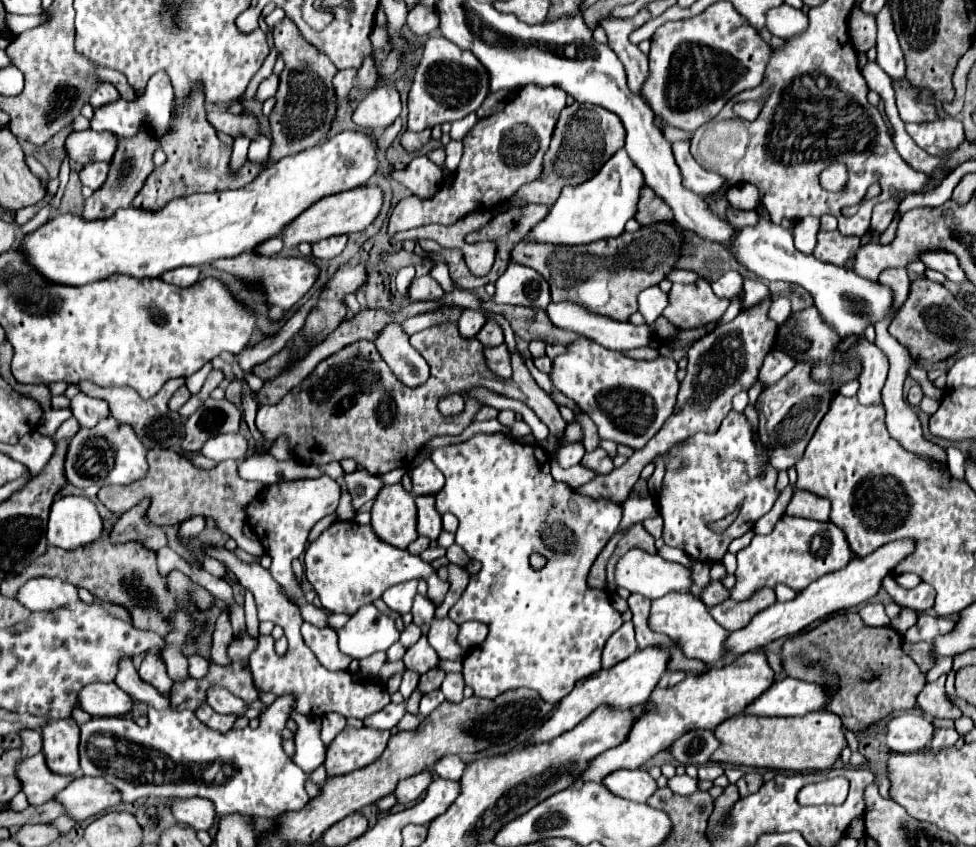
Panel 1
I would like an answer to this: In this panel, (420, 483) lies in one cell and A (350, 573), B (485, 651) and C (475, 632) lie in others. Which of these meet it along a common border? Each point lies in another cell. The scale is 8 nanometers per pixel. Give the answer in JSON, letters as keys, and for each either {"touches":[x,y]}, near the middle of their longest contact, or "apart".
{"A":"apart","B":{"touches":[440,471]},"C":"apart"}

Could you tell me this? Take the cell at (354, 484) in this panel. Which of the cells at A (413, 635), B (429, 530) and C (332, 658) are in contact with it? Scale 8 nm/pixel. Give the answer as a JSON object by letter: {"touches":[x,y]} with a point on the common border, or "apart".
{"A":"apart","B":"apart","C":"apart"}

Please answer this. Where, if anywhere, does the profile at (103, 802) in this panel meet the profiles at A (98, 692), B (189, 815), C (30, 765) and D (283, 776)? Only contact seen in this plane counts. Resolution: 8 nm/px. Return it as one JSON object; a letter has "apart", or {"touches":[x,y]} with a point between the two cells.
{"A":"apart","B":"apart","C":{"touches":[63,787]},"D":{"touches":[106,781]}}

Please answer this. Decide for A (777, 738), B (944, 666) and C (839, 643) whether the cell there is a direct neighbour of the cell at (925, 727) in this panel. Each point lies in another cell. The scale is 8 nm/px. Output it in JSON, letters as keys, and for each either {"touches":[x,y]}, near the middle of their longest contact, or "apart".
{"A":"apart","B":"apart","C":{"touches":[900,710]}}

